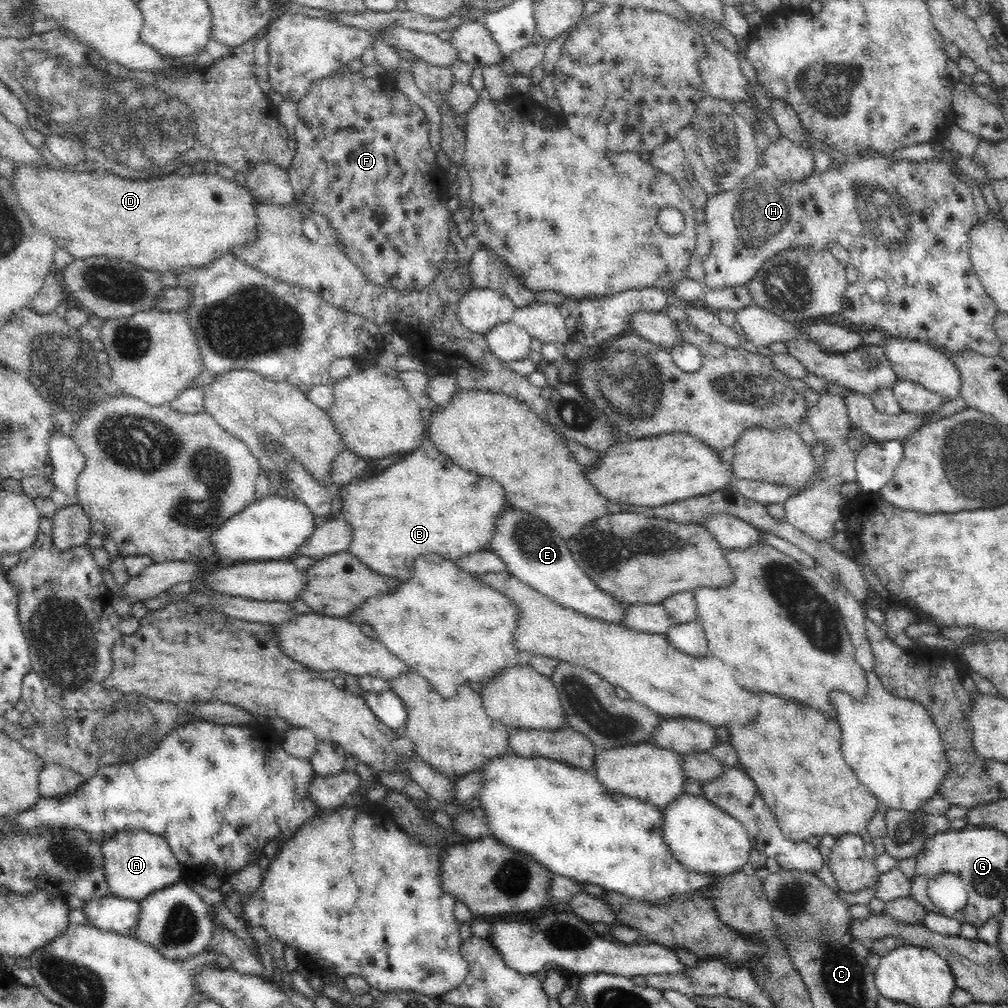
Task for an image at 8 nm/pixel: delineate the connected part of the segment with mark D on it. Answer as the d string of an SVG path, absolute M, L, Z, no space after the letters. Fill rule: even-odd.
M15 164L12 174L12 185L15 186L15 195L18 196L20 208L23 208L31 217L31 223L39 229L41 234L52 237L57 247L69 252L75 259L87 259L90 257L110 257L126 260L135 264L138 268L155 272L172 271L174 274L187 270L188 267L206 267L213 263L220 255L234 253L236 247L250 246L255 242L255 232L259 228L259 217L255 216L252 206L252 193L246 187L238 186L236 179L228 181L216 174L192 174L191 176L179 176L170 174L149 180L129 180L128 177L120 177L102 172L65 172L54 166L42 168L25 167L24 164Z

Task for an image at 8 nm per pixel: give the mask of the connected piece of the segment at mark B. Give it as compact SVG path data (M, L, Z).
M430 440L374 478L364 478L364 482L362 478L352 479L338 487L342 499L340 514L352 525L352 544L347 552L372 568L372 571L400 582L412 578L415 560L420 556L434 554L455 561L472 552L487 550L496 531L494 520L510 505L505 490L496 480L462 468L449 456L438 452Z

